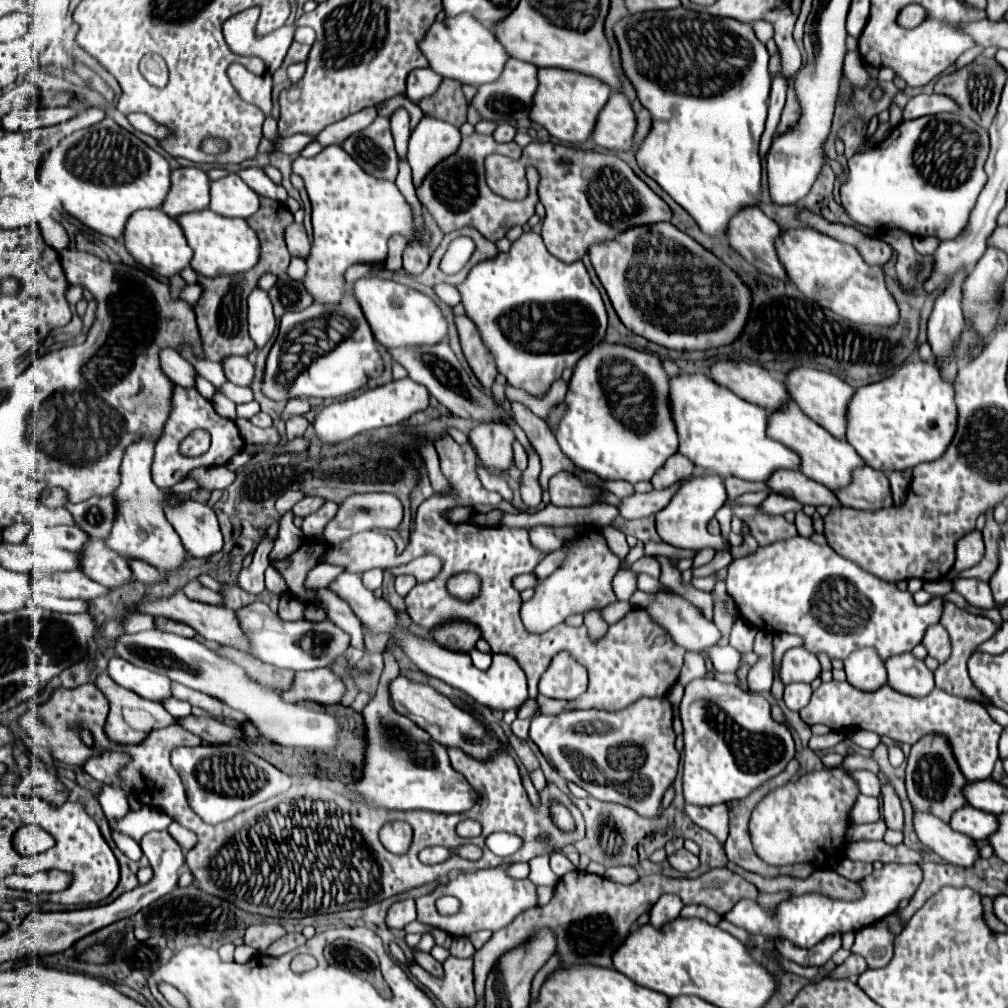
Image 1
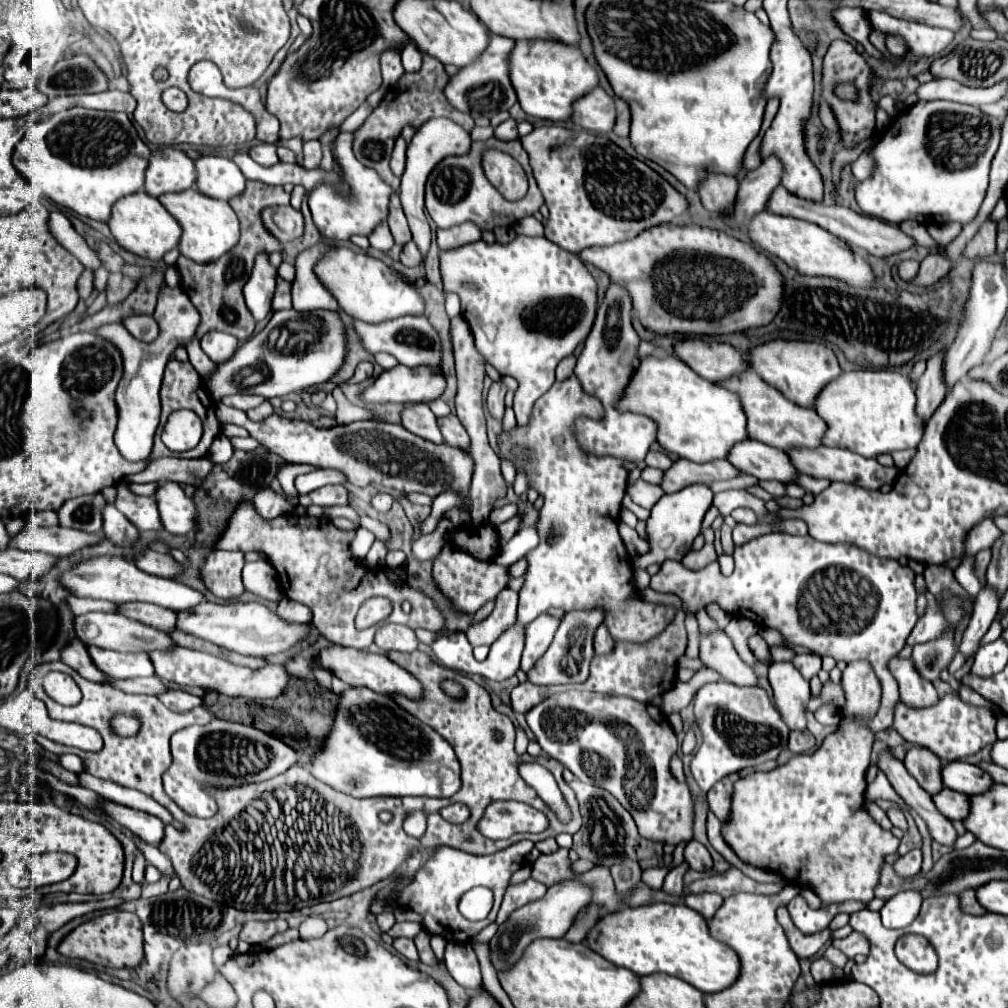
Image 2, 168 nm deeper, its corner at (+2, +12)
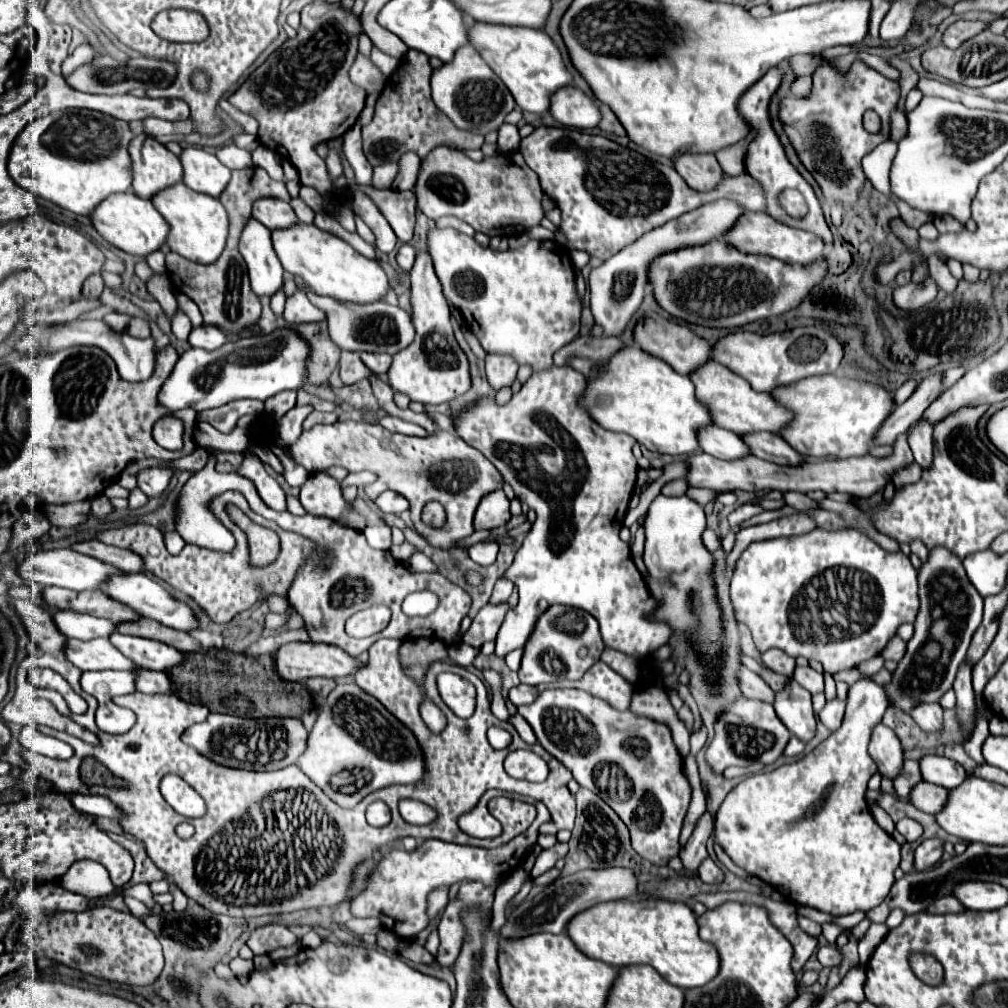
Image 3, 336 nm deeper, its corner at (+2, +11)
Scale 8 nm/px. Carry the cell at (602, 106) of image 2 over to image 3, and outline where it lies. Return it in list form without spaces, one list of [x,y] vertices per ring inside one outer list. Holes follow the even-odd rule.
[[[565,85],[565,89],[559,89],[557,95],[553,95],[549,113],[561,125],[575,129],[595,129],[601,121],[595,101],[575,85]]]

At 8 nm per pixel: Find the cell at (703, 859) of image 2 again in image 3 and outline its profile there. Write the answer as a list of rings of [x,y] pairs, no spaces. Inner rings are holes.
[[[705,859],[705,861],[699,865],[699,879],[701,879],[703,883],[713,885],[713,883],[723,883],[725,875],[723,875],[723,871],[721,871],[711,859]]]

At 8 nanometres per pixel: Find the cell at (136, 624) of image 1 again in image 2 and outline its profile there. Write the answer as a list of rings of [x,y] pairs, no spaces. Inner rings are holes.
[[[71,596],[69,606],[73,610],[73,614],[89,614],[89,612],[117,612],[117,604],[105,602],[105,600],[91,600],[91,598],[77,598]]]

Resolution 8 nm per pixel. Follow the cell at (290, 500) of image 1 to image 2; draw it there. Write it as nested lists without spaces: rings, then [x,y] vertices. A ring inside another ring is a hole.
[[[313,470],[309,474],[301,474],[295,478],[295,488],[299,494],[307,494],[327,484],[343,484],[343,474],[337,470]]]

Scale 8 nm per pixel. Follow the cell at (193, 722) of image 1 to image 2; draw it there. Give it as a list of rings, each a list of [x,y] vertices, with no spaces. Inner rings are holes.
[[[167,690],[165,694],[159,696],[159,700],[173,712],[191,712],[193,708],[199,708],[203,706],[203,700],[189,694],[189,692],[183,692],[183,690]]]

